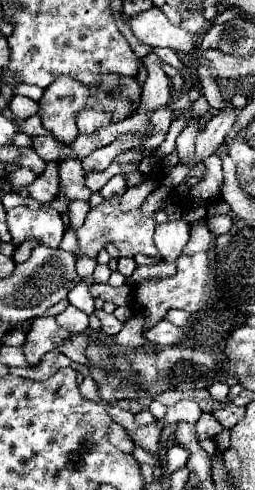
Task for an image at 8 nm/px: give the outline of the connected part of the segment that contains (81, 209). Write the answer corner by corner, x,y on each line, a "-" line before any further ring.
80,200
80,202
72,202
72,204
70,204
70,208
68,208
70,224
72,224
74,228
82,226
82,224
84,224
84,220
86,220
88,210
90,210
90,204
88,204
88,202
82,202
82,200

